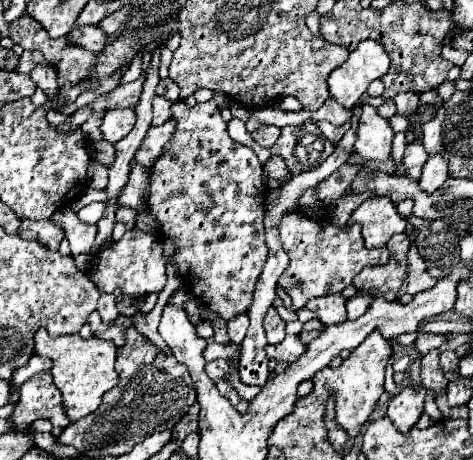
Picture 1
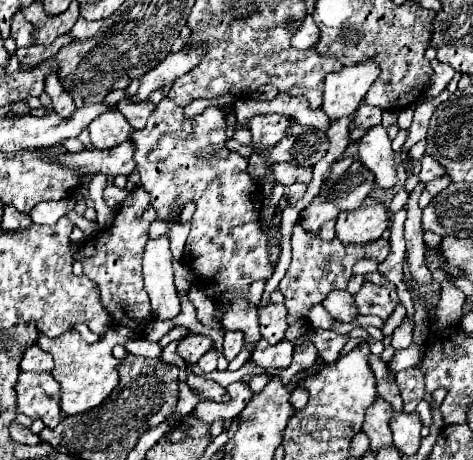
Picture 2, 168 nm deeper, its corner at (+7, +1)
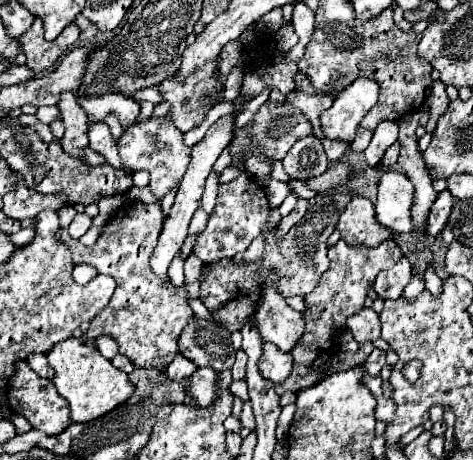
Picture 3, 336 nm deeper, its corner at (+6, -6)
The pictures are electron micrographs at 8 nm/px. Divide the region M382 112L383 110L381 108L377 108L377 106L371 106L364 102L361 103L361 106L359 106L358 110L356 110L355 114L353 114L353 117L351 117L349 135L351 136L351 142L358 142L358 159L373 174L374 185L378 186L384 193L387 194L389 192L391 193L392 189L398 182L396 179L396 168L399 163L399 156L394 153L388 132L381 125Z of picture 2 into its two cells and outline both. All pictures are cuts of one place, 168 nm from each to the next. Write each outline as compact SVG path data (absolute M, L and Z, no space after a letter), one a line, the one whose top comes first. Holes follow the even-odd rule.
M364 102L361 103L361 106L359 106L353 117L351 117L349 126L351 142L360 141L370 128L381 125L382 112L383 110L377 108L377 106L371 106Z
M382 125L374 126L358 141L359 161L374 176L374 185L384 193L391 193L396 186L398 154L394 153L388 132Z

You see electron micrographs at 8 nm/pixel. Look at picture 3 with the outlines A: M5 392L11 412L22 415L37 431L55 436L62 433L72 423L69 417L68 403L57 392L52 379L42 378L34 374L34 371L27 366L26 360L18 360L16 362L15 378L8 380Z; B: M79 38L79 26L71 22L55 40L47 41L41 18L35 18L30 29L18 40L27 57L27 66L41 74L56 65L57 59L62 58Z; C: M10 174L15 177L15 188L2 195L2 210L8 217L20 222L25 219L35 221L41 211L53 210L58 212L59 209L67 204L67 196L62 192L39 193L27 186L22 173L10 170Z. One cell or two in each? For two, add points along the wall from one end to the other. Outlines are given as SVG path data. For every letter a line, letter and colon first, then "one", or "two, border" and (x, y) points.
A: one
B: one
C: one

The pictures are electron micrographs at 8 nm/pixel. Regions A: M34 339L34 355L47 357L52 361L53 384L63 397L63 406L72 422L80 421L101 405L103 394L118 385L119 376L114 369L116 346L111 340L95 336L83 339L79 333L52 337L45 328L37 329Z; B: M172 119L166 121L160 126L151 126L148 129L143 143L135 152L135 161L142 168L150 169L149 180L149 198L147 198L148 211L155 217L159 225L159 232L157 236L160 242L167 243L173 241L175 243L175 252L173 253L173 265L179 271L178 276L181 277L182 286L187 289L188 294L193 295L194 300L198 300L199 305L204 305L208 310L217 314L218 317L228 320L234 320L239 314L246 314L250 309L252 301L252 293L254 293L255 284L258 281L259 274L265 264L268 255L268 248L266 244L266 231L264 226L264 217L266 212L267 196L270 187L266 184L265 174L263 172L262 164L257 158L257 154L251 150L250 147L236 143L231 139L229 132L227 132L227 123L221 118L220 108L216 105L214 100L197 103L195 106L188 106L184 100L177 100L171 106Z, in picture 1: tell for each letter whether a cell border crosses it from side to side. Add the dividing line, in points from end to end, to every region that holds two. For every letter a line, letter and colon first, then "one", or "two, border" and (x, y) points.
A: one
B: two, border (171, 119), (175, 122), (174, 136), (162, 149), (150, 168)

